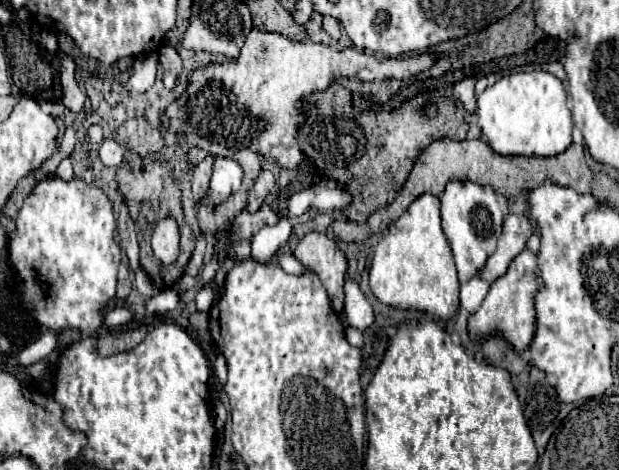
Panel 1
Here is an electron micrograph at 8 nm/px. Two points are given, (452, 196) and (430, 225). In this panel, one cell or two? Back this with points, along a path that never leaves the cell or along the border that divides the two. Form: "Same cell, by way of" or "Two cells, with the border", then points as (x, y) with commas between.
Two cells, with the border (439, 197), (442, 230), (444, 231), (446, 238), (448, 239), (448, 244), (450, 245), (452, 256), (454, 257), (459, 285)

